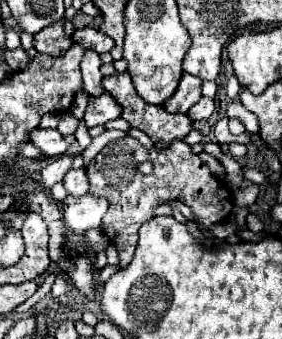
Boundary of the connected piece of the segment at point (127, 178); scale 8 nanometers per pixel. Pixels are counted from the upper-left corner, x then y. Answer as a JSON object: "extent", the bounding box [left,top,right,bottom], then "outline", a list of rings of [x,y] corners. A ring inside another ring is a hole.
{"extent":[86,136,232,268],"outline":[[[126,136],[104,146],[98,156],[86,166],[86,174],[90,178],[90,194],[98,194],[108,198],[110,208],[104,214],[102,230],[106,236],[116,242],[120,254],[120,266],[124,268],[136,250],[138,228],[154,216],[154,210],[168,200],[180,200],[192,208],[204,228],[228,218],[232,214],[232,198],[222,182],[210,174],[206,162],[202,162],[188,144],[182,140],[172,140],[166,150],[144,148],[138,140]],[[152,162],[152,174],[142,174],[138,164]]]}

